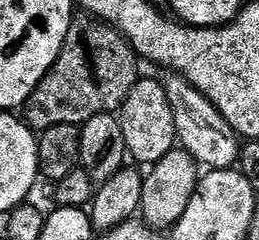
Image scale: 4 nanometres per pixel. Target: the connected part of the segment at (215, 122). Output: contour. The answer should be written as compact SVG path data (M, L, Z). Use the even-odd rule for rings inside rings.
M176 74L170 77L164 81L164 85L172 117L175 118L178 145L186 150L198 165L206 169L217 171L233 168L240 161L240 137L219 114L217 107L193 84Z

